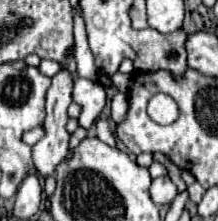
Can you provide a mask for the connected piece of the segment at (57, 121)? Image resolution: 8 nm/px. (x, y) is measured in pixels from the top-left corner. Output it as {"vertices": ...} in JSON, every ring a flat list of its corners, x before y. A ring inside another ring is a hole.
{"vertices":[[61,68,51,82,51,88,47,90,47,102,45,102,45,136,33,146,33,162,39,174,45,178,55,172,55,166,67,158,69,152,69,138,65,124,69,120,67,108,71,104,71,90,73,90,73,78,71,72]]}

